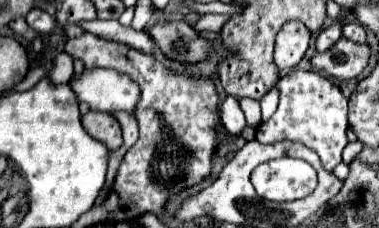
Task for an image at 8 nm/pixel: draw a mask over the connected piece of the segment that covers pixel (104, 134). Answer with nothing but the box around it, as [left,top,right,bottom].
[83,110,123,150]

